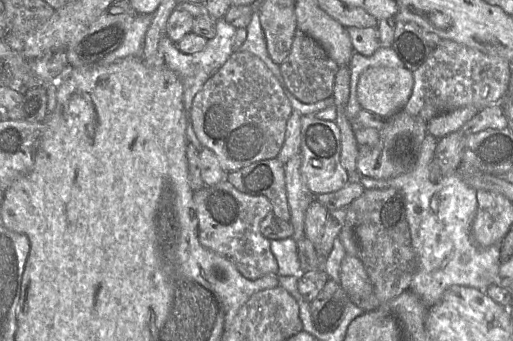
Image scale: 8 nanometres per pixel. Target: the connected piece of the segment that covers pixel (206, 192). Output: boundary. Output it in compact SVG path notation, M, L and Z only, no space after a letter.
M223 179L194 191L193 202L198 218L198 238L204 248L228 258L245 278L277 275L278 265L270 249L270 240L260 230L261 221L272 210L268 198L242 193Z

